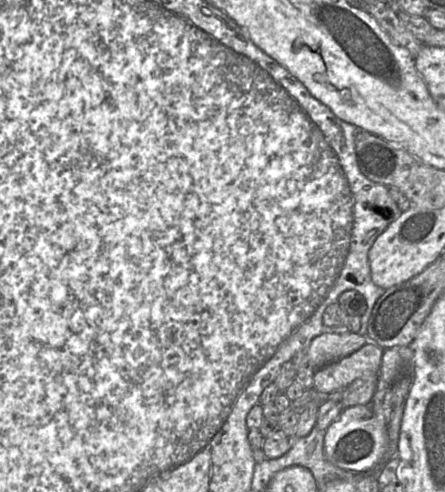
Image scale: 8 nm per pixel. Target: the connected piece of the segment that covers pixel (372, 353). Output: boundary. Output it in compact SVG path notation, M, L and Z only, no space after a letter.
M367 343L350 355L315 369L313 389L332 393L365 375L378 375L383 352L377 344Z

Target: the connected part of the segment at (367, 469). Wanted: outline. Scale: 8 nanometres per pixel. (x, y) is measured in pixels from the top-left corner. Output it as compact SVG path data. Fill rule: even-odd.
M369 404L356 405L342 410L341 414L325 430L324 454L326 459L344 470L357 473L373 473L387 448L387 424L377 418Z

